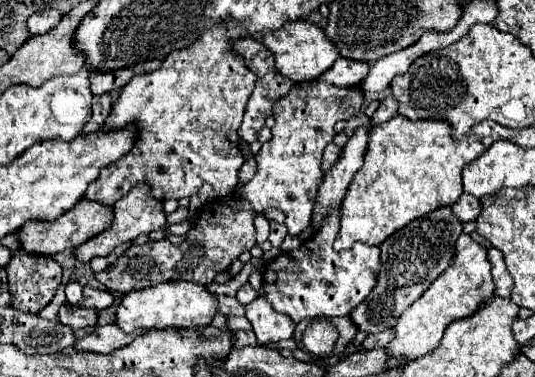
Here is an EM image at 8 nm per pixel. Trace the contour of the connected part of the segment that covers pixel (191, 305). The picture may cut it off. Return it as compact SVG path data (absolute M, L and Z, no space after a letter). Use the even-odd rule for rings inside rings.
M166 281L142 291L130 291L118 305L116 323L124 333L136 327L164 329L164 327L206 327L218 313L218 295L210 293L206 285L194 281Z

